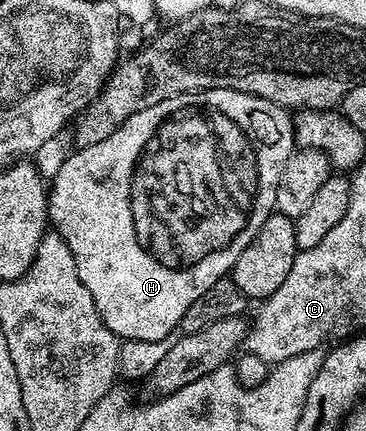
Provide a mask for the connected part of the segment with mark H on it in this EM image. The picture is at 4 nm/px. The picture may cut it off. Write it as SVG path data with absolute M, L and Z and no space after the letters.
M209 89L181 93L177 97L169 97L169 101L161 101L161 105L141 109L141 113L133 113L129 121L109 133L105 141L97 141L97 145L80 147L68 154L61 171L55 179L50 180L46 192L47 218L50 226L55 226L52 227L54 234L60 235L65 245L69 245L69 253L77 265L77 277L81 277L81 285L89 289L89 297L93 297L93 305L97 305L101 321L109 325L114 335L123 341L161 341L178 328L181 317L185 317L185 309L189 309L189 305L193 305L193 301L197 301L205 289L230 276L237 257L249 249L261 225L265 225L265 221L275 211L277 185L281 181L285 161L289 161L296 150L295 124L288 108L233 89Z

